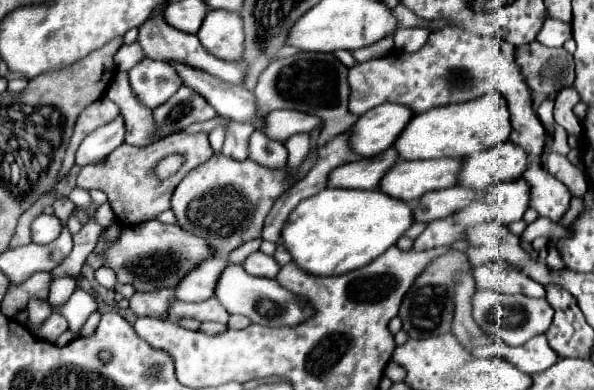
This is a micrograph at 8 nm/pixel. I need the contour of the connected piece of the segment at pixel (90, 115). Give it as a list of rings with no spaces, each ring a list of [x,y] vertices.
[[[102,98],[98,104],[94,104],[92,108],[86,108],[80,116],[78,116],[78,122],[76,122],[76,128],[74,128],[74,134],[72,134],[72,140],[70,140],[70,146],[68,146],[68,152],[66,152],[66,158],[64,158],[64,164],[62,164],[62,172],[60,172],[60,178],[64,178],[70,168],[74,166],[74,152],[78,150],[80,142],[96,128],[108,124],[110,120],[114,120],[118,116],[118,108],[116,104],[112,104],[108,98]]]

